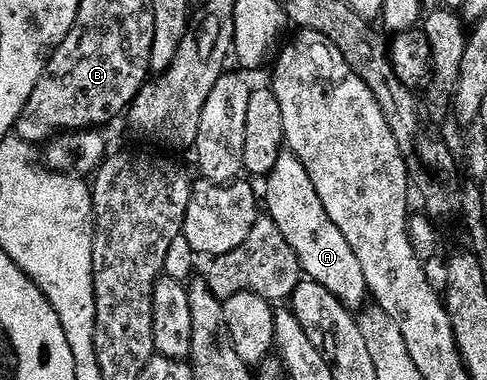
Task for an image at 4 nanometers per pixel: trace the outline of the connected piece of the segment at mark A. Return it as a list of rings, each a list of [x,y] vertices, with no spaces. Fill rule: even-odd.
[[[297,160],[291,161],[291,163],[291,166],[276,167],[274,175],[270,178],[270,187],[266,190],[266,198],[264,194],[265,209],[266,206],[270,209],[267,210],[268,216],[283,233],[284,240],[292,254],[294,250],[293,257],[301,266],[301,273],[309,281],[318,282],[324,288],[328,288],[328,292],[332,292],[332,296],[339,298],[347,308],[355,308],[354,306],[358,305],[361,307],[363,305],[361,302],[367,301],[368,291],[364,272],[360,269],[360,260],[356,260],[356,252],[352,252],[348,240],[344,240],[344,232],[340,232],[340,228],[336,228],[336,224],[332,224],[332,220],[328,216],[328,212],[324,208],[324,204],[320,200],[306,169]]]

